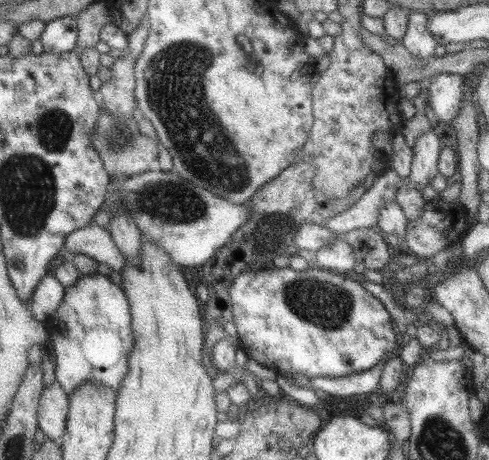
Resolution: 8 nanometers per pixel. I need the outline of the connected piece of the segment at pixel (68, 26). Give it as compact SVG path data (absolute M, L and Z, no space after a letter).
M59 17L46 22L40 35L43 53L61 54L72 51L78 36L75 17Z

